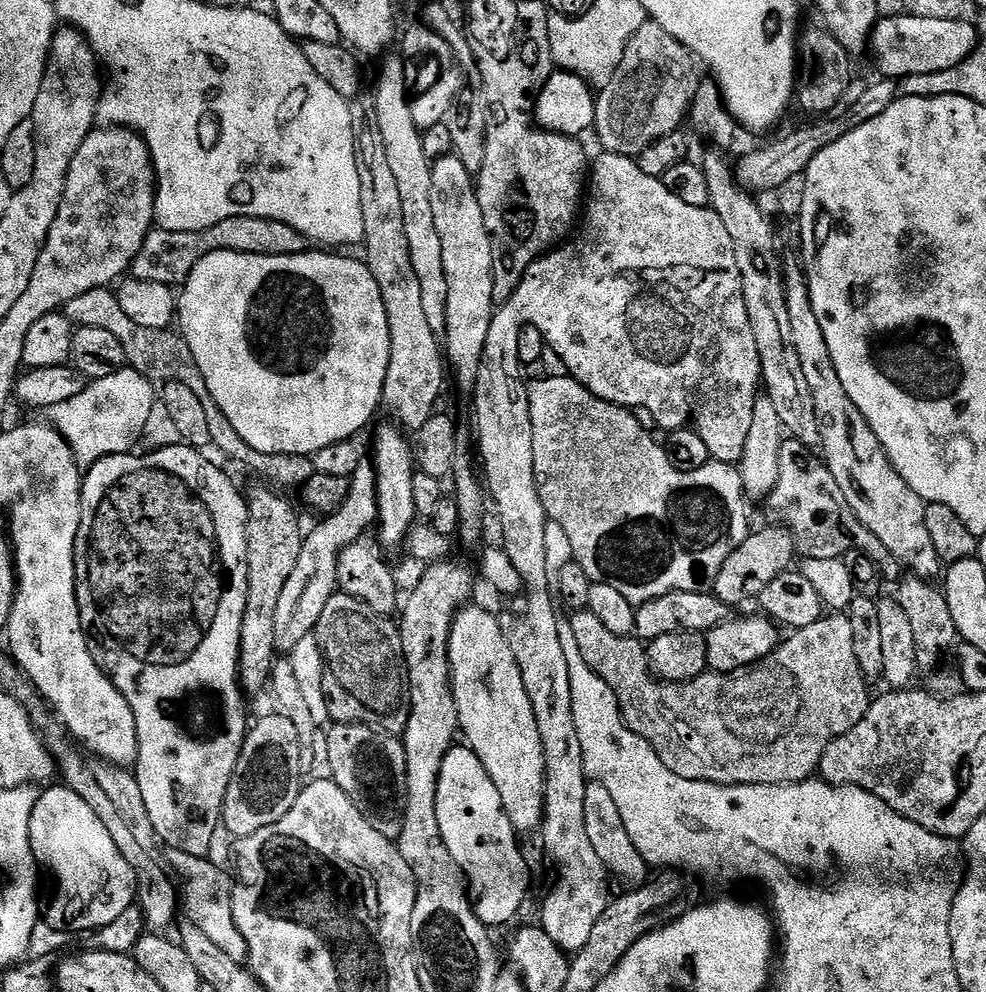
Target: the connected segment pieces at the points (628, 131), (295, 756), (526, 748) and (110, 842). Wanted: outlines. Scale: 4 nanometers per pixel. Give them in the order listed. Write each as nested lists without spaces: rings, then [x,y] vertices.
[[[645,22],[630,38],[630,42],[626,46],[626,50],[622,54],[622,62],[618,62],[618,70],[614,70],[614,78],[610,78],[610,82],[605,88],[599,89],[596,97],[596,123],[594,125],[594,136],[600,139],[600,148],[605,152],[613,152],[614,154],[622,154],[633,158],[639,157],[642,150],[646,150],[646,146],[650,146],[650,142],[654,142],[658,138],[662,138],[666,134],[677,131],[681,127],[680,123],[687,121],[690,116],[692,101],[697,92],[701,91],[700,76],[696,73],[698,69],[697,61],[691,52],[682,46],[682,42],[678,42],[678,38],[674,38],[670,34],[666,34],[666,30],[662,30],[662,26],[651,22]]]
[[[279,714],[264,716],[248,729],[230,786],[226,790],[224,811],[222,813],[223,831],[228,831],[232,838],[249,836],[262,826],[278,822],[294,806],[302,787],[300,771],[300,739],[294,722]]]
[[[465,606],[457,611],[448,639],[448,665],[459,731],[462,740],[464,736],[463,743],[478,754],[478,762],[486,766],[486,774],[490,774],[490,782],[494,782],[502,798],[502,810],[506,810],[506,818],[510,818],[513,828],[520,834],[535,833],[544,819],[544,751],[538,722],[534,722],[534,706],[530,706],[530,694],[526,694],[526,685],[522,683],[522,670],[518,670],[518,662],[514,662],[514,650],[510,650],[510,642],[506,642],[499,619],[484,608],[472,607]]]
[[[48,786],[43,789],[34,806],[34,814],[30,814],[30,846],[32,847],[32,857],[36,859],[37,865],[41,869],[49,868],[54,879],[60,883],[60,893],[56,896],[56,901],[52,905],[47,905],[46,921],[52,930],[62,934],[62,932],[85,932],[91,934],[97,928],[110,926],[118,914],[122,914],[126,909],[133,907],[134,899],[137,897],[136,871],[122,858],[118,846],[114,846],[114,838],[110,838],[110,830],[102,826],[102,821],[98,819],[98,814],[86,806],[74,790],[67,786],[52,788]]]

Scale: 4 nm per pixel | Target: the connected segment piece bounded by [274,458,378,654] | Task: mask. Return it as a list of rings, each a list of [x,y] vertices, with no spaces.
[[[365,458],[354,470],[348,482],[348,497],[334,514],[324,516],[321,524],[304,537],[302,554],[298,554],[298,563],[294,566],[286,587],[282,589],[278,601],[278,610],[274,617],[274,642],[277,653],[290,654],[302,638],[313,635],[318,618],[322,618],[322,609],[326,602],[337,592],[338,558],[344,548],[350,547],[361,539],[368,527],[377,523],[378,486],[376,485],[376,466],[371,459]]]

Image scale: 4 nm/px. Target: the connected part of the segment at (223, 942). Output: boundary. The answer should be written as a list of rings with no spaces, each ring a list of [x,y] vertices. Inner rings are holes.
[[[168,848],[166,854],[168,854],[169,864],[167,867],[173,873],[176,871],[185,880],[184,888],[182,884],[182,908],[183,911],[184,908],[188,911],[187,919],[191,923],[197,924],[202,930],[202,934],[206,934],[206,938],[210,938],[210,942],[215,942],[220,949],[226,950],[226,954],[230,954],[230,958],[234,958],[234,962],[244,964],[248,959],[248,947],[246,938],[242,938],[232,917],[234,884],[229,873],[227,876],[222,869],[215,868],[210,862],[211,859],[186,854],[177,848]]]

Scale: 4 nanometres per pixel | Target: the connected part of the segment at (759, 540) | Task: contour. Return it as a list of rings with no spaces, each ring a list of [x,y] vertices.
[[[774,524],[772,528],[764,528],[749,533],[744,542],[735,548],[729,558],[722,564],[712,583],[713,595],[728,605],[735,608],[736,605],[742,604],[745,600],[754,600],[761,594],[762,590],[776,578],[780,573],[787,571],[795,561],[796,540],[792,532],[783,525]]]

